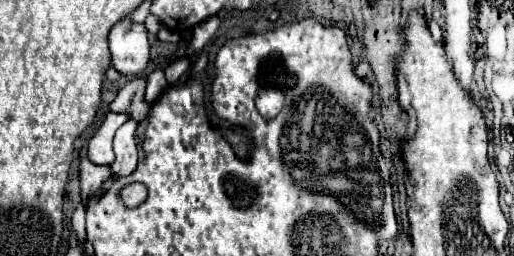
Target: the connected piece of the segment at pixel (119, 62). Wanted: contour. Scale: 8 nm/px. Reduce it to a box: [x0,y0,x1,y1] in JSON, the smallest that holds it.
[109,19,149,75]

